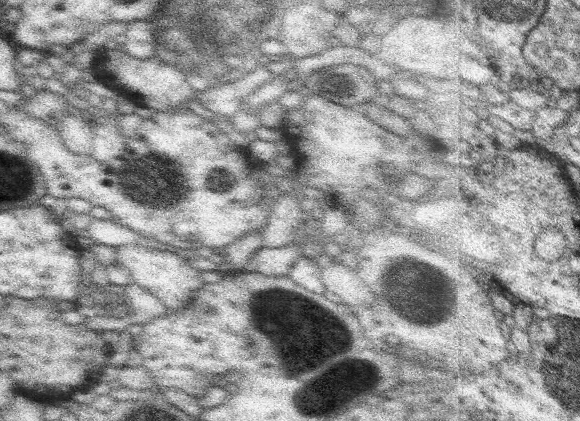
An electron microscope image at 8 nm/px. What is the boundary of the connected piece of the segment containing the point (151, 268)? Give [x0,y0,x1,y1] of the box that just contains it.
[117,244,205,311]

